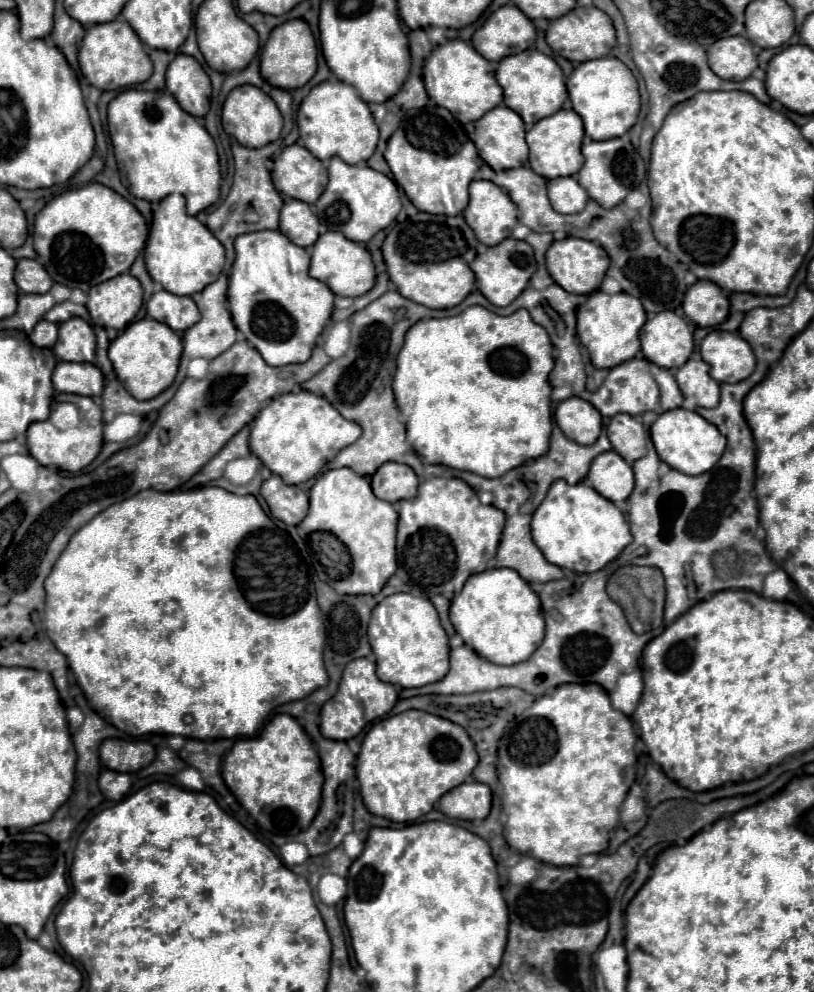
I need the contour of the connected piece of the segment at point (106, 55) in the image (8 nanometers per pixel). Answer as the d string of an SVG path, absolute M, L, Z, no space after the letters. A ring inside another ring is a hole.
M110 21L88 27L82 47L78 51L78 63L82 75L102 91L144 83L152 73L152 61L146 55L142 41L126 21Z

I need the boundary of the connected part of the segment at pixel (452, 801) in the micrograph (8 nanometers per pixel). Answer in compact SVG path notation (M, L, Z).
M478 781L462 783L440 799L438 809L452 819L484 819L490 813L490 787Z

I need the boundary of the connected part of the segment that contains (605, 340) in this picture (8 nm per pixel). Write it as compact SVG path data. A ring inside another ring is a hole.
M594 291L584 305L578 307L578 339L586 345L592 365L598 369L610 369L616 367L628 359L632 359L640 351L640 329L646 323L646 311L638 297L630 297L628 293L616 293L608 295L604 291Z

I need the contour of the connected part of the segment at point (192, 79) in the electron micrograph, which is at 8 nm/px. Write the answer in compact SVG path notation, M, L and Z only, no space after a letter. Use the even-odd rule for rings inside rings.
M178 53L168 65L166 89L176 97L178 105L194 117L204 117L210 109L210 77L202 65L184 53Z

